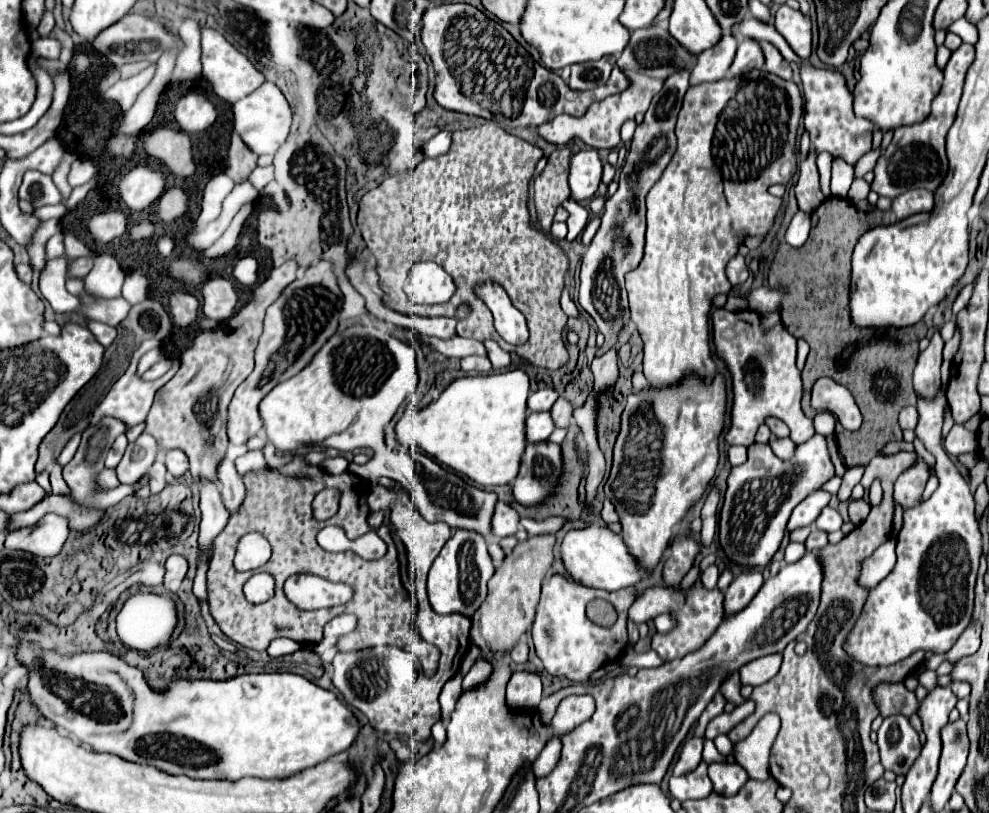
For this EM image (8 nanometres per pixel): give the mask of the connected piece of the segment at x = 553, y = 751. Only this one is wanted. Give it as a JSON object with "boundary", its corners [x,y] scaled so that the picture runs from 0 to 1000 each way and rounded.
{"boundary":[[[562,907],[562,909],[556,909],[552,914],[552,919],[548,921],[548,926],[544,929],[544,934],[538,938],[538,948],[542,953],[552,953],[554,948],[558,948],[566,934],[566,926],[568,926],[568,911]]]}

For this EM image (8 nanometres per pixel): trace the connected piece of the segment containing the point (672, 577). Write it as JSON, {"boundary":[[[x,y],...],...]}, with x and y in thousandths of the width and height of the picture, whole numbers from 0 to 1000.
{"boundary":[[[698,658],[684,663],[677,673],[677,683],[671,695],[671,715],[686,724],[688,712],[698,702],[706,678],[708,678],[708,668],[704,663],[700,663]]]}

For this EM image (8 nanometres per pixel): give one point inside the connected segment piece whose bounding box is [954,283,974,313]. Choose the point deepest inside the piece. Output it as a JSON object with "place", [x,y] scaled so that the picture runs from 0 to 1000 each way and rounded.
{"place":[974,365]}

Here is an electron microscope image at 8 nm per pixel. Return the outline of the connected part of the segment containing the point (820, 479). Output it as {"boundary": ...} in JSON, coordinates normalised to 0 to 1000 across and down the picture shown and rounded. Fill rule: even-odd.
{"boundary":[[[823,535],[821,542],[805,550],[805,572],[787,565],[777,545],[756,550],[756,567],[740,574],[726,638],[726,668],[738,695],[777,697],[795,656],[801,626],[821,604],[829,601],[843,584],[837,542]]]}

